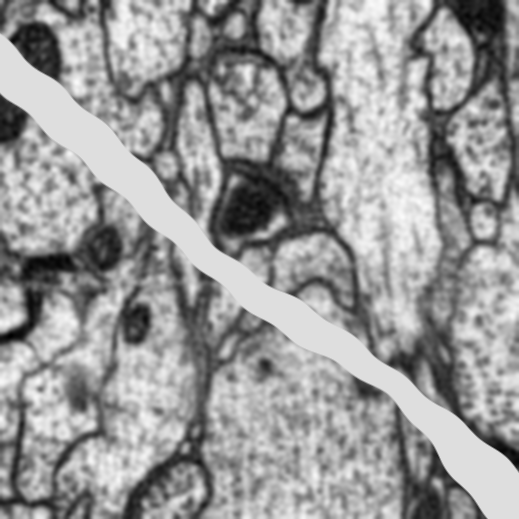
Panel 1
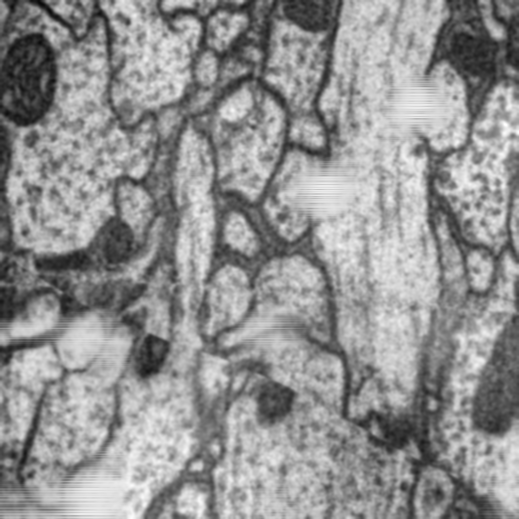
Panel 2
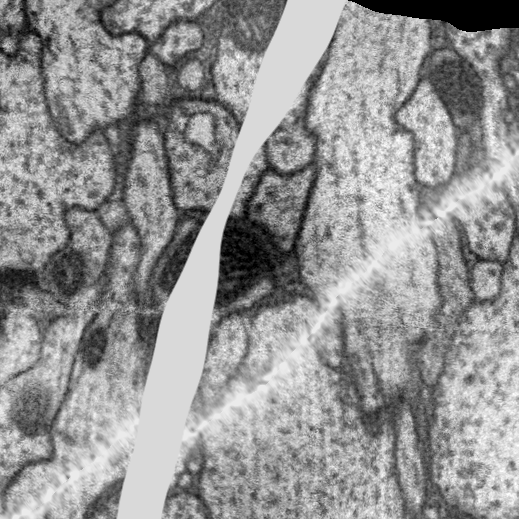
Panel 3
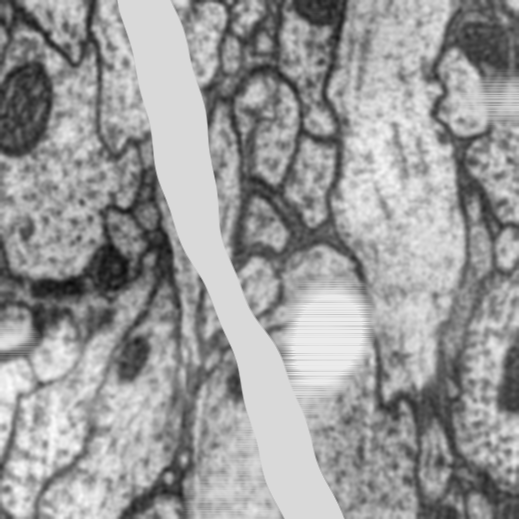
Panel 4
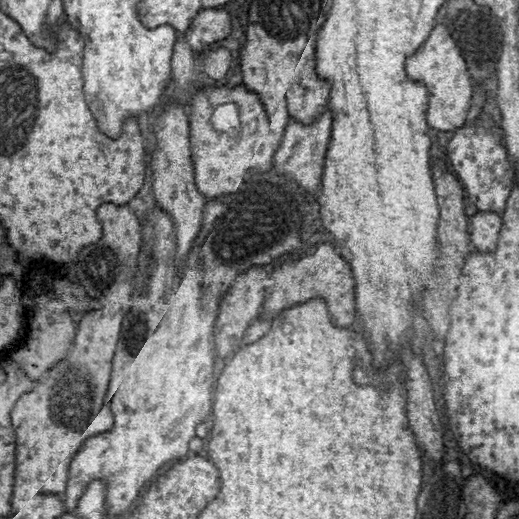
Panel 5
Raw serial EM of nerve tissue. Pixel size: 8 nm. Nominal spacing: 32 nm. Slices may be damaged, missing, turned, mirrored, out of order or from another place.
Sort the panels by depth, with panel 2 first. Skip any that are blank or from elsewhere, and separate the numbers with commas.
2, 4, 1, 3, 5

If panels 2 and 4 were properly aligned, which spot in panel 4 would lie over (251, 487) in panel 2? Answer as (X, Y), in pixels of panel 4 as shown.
(214, 474)

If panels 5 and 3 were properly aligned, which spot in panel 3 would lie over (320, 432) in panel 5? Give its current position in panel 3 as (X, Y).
(315, 475)

